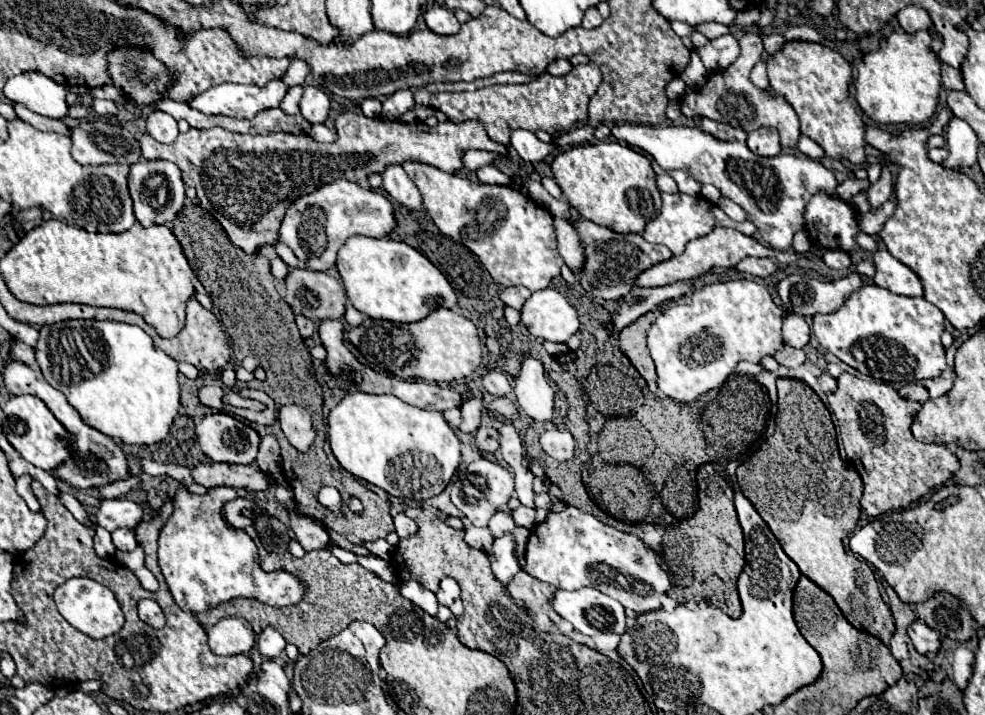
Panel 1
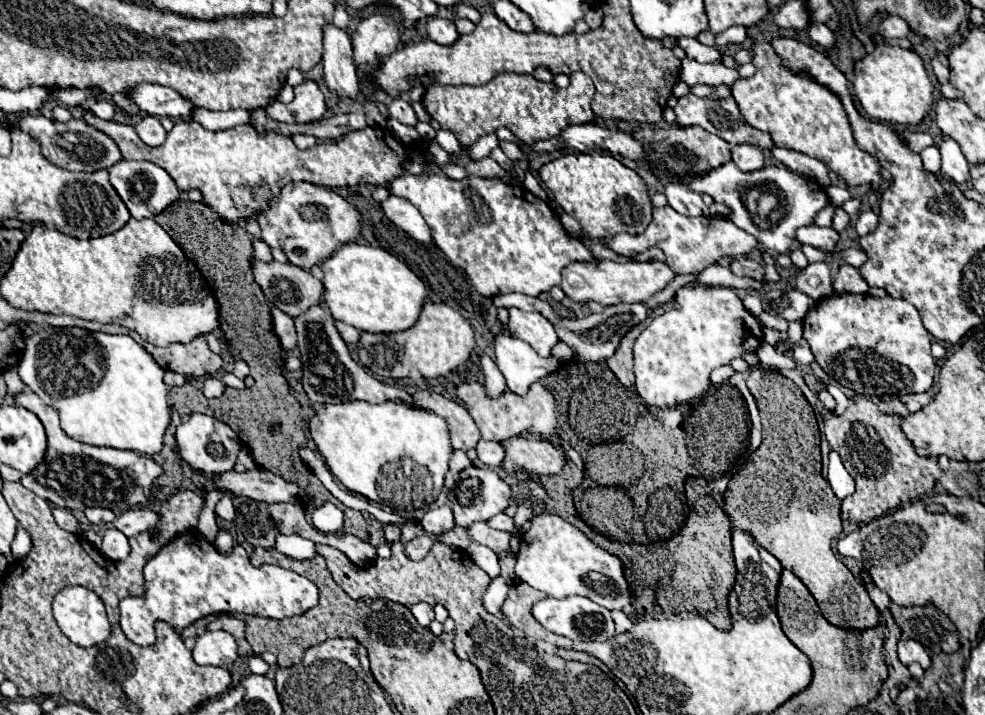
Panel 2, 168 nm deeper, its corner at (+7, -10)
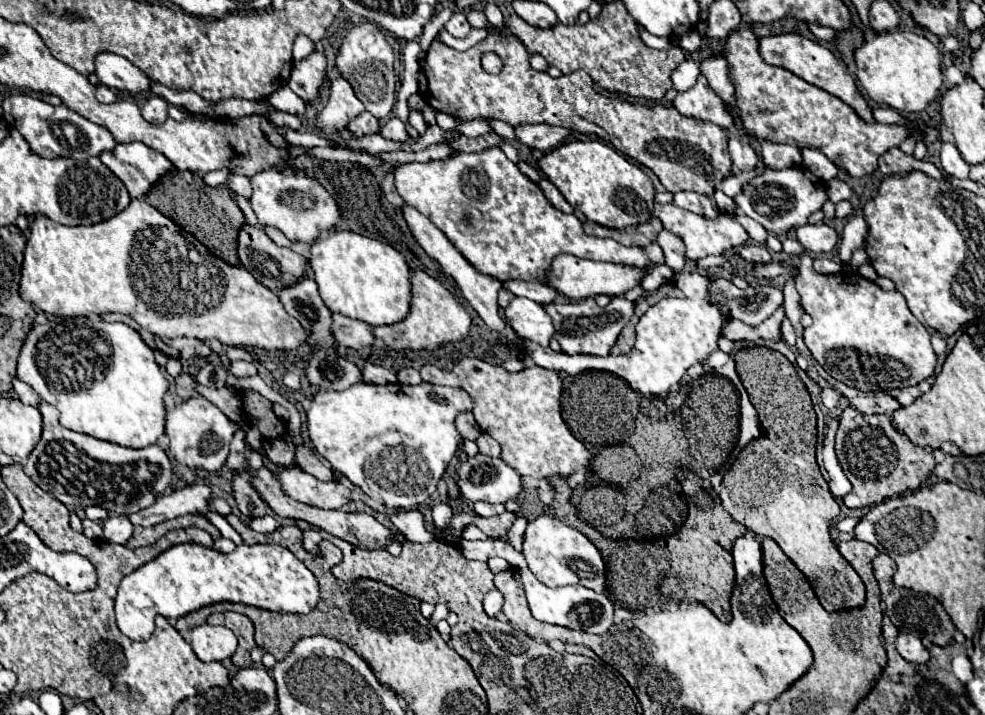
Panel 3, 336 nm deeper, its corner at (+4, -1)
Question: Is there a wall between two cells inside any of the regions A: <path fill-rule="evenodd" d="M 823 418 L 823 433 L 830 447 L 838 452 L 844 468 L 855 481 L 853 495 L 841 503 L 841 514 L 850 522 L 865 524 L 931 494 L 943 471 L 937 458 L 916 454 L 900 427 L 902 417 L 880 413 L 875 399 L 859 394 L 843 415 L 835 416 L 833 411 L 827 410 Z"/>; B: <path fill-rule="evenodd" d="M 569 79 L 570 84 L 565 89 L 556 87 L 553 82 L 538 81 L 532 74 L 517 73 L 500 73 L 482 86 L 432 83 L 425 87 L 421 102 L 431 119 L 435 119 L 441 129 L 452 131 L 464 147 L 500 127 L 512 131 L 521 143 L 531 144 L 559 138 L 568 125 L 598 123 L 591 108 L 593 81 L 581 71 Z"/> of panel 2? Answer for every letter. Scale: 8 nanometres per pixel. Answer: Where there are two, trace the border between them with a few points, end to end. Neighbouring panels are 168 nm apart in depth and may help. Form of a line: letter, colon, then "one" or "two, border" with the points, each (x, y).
A: one
B: one

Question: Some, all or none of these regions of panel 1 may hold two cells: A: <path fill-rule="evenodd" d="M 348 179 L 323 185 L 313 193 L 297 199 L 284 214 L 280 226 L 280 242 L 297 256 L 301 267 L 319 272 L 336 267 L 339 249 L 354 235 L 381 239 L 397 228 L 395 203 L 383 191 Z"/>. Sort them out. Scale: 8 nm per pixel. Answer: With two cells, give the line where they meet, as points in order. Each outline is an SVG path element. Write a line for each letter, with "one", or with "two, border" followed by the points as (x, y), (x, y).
A: one

